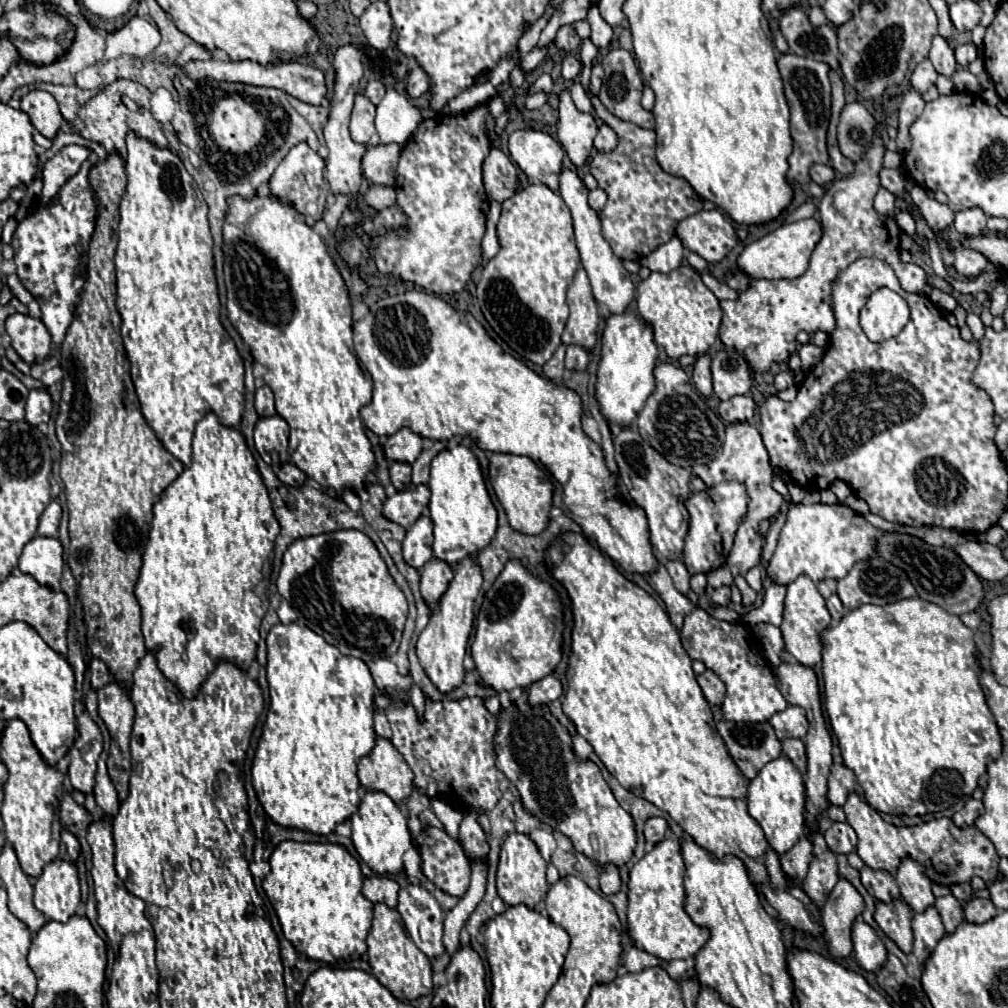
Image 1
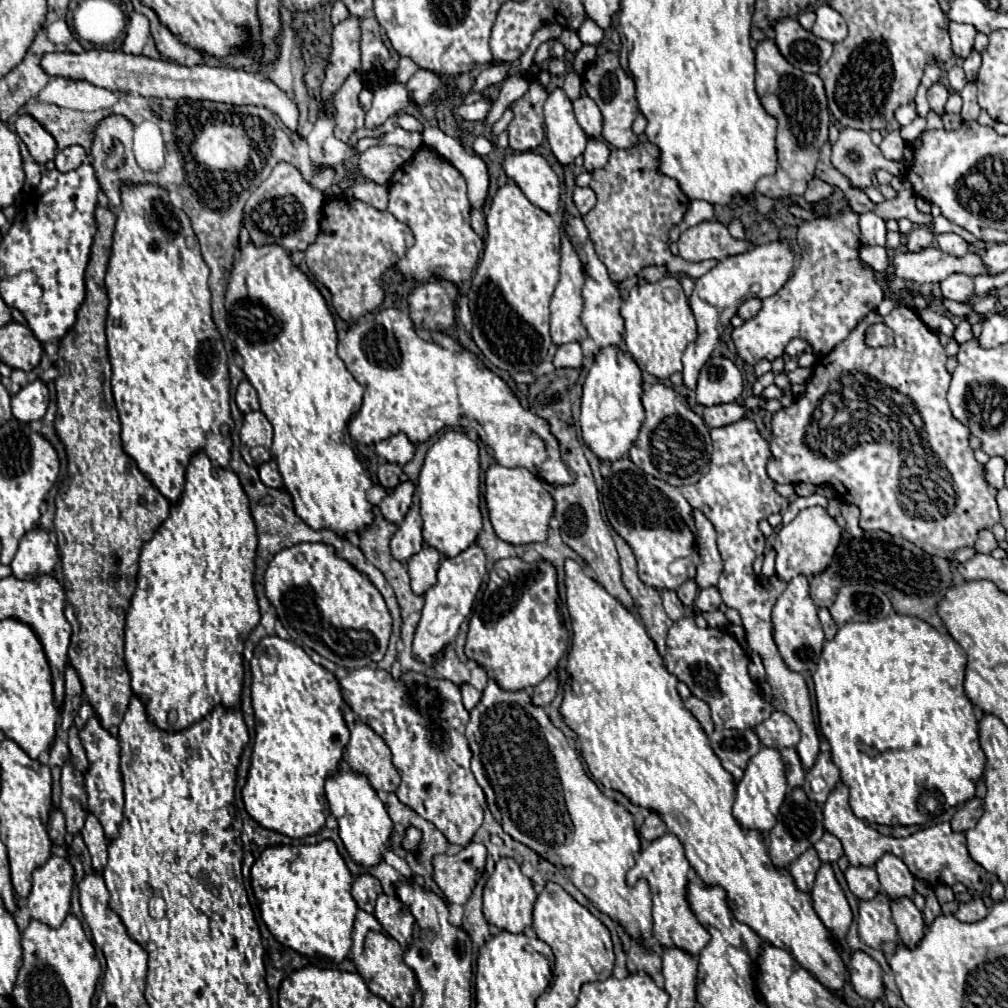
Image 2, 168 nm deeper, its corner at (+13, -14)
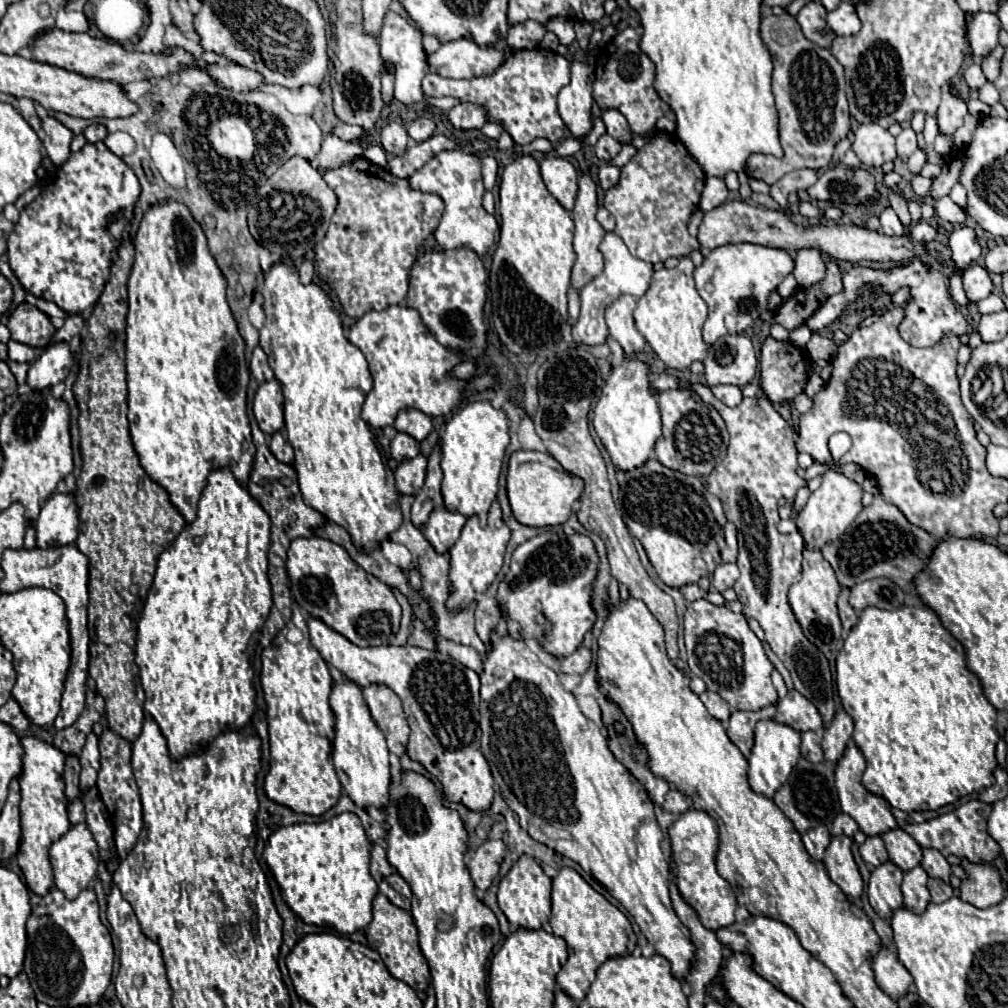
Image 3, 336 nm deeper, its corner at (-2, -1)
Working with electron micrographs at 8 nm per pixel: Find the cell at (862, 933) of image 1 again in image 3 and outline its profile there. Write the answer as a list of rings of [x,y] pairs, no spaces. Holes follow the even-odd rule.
[[[881,948],[873,958],[873,972],[879,988],[893,1000],[899,1000],[903,994],[907,994],[909,986],[913,984],[909,970],[899,962],[897,954],[887,948]]]

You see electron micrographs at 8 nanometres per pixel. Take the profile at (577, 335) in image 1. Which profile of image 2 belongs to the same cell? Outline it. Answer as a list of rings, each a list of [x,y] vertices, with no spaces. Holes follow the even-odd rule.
[[[564,235],[562,237],[562,263],[560,263],[560,281],[554,289],[554,297],[550,301],[550,313],[552,313],[552,319],[550,319],[550,335],[552,335],[552,343],[556,347],[564,345],[564,343],[582,343],[586,337],[588,337],[588,331],[586,327],[582,325],[580,321],[580,313],[582,313],[582,289],[584,285],[584,267],[574,251],[574,247],[570,245],[568,237]]]

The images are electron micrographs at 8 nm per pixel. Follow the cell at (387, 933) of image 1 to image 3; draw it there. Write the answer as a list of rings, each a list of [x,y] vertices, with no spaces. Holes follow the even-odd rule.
[[[377,894],[375,902],[373,902],[373,920],[367,928],[367,942],[373,950],[379,952],[381,960],[385,962],[387,970],[407,982],[413,990],[425,990],[429,986],[431,974],[429,974],[429,966],[427,960],[423,958],[421,950],[419,950],[419,942],[417,942],[417,926],[413,922],[413,916],[409,912],[405,912],[403,908],[395,906],[389,902],[387,896]]]

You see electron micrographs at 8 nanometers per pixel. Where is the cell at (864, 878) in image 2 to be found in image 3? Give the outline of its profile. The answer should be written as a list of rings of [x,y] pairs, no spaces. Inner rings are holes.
[[[869,836],[869,838],[859,846],[859,852],[861,852],[863,860],[865,860],[869,866],[879,866],[879,864],[883,864],[883,862],[889,860],[881,836]]]

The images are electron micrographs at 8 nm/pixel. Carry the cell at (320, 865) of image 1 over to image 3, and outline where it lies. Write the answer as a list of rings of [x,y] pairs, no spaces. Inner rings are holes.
[[[343,812],[323,822],[281,826],[275,834],[269,836],[263,859],[269,864],[269,868],[275,874],[275,880],[281,886],[283,900],[303,922],[345,936],[359,928],[365,928],[371,922],[371,904],[379,888],[369,874],[369,848],[371,842],[365,836],[359,816],[353,812]]]

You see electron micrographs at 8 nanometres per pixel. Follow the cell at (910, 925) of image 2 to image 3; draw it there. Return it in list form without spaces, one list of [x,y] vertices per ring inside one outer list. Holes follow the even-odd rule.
[[[915,866],[903,874],[903,902],[907,908],[915,912],[923,912],[931,900],[929,890],[927,890],[927,872],[921,866]]]

